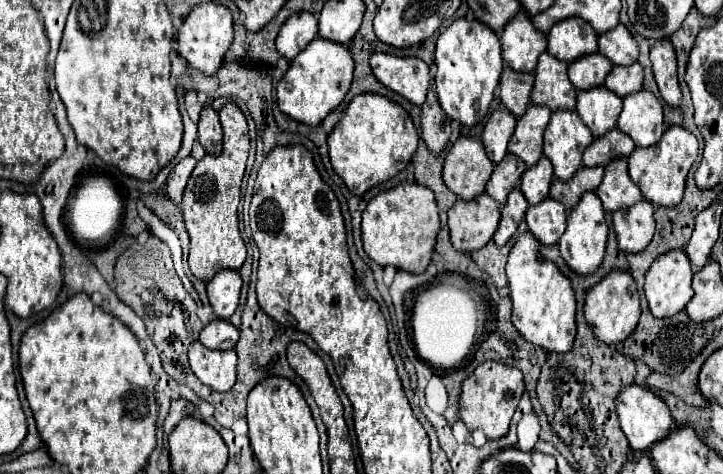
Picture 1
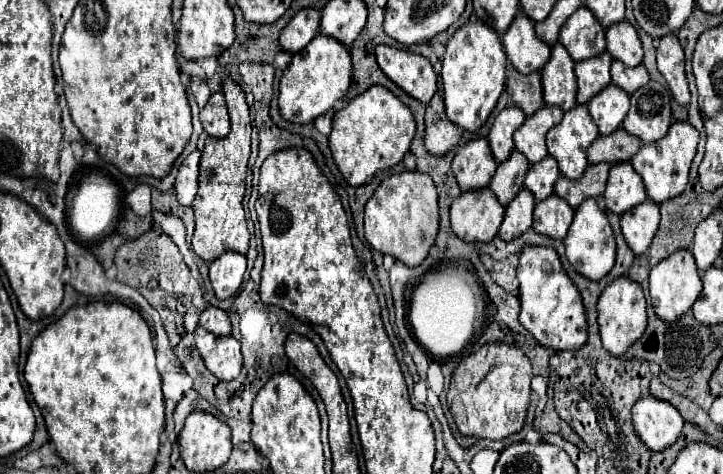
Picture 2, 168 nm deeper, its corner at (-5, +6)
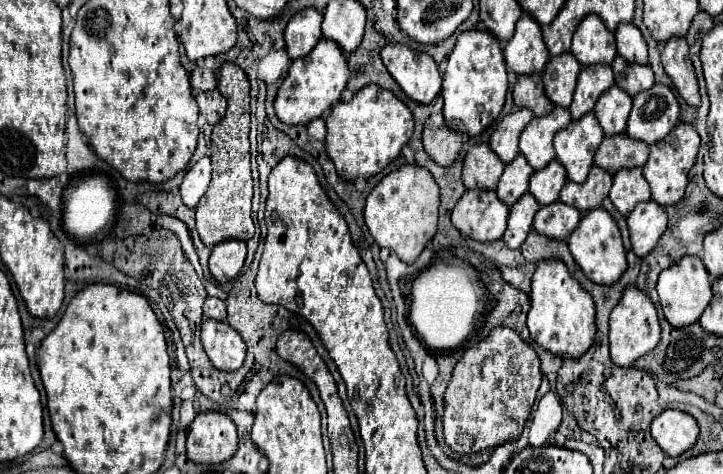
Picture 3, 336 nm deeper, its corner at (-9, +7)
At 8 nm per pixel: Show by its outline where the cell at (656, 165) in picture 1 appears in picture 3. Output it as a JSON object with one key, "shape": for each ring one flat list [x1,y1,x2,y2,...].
{"shape":[[679,123,663,141,657,141,651,145,649,159,643,165,643,177,651,185,653,201,667,207,667,205,675,205,683,197,685,185,687,185,687,173,695,163,697,151,699,151,699,133,689,123]]}

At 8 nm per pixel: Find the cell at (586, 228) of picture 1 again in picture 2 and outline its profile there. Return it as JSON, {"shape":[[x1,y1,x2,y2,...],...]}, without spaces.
{"shape":[[587,198,587,202,583,202,575,210,573,224,569,226,569,232,563,242,565,242,567,258,569,258,571,266,575,268,575,272,583,274,585,278,601,280,615,264,615,238,613,238,611,224,609,224,605,212,597,206,597,200,593,200,593,198]]}

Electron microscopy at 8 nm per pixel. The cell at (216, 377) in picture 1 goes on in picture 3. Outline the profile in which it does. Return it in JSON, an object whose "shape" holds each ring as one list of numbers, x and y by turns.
{"shape":[[205,319,201,325,201,343,211,363,221,371,239,369,245,361,245,341,227,321]]}

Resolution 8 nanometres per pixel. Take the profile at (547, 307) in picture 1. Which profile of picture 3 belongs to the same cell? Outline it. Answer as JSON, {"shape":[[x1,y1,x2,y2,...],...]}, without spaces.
{"shape":[[557,259,537,263,531,287,531,311,527,317,531,339,553,355,569,355,573,359,583,355,595,339,595,303,591,295]]}

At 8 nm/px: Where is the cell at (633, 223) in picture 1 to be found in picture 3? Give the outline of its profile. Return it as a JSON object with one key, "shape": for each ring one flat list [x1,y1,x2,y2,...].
{"shape":[[655,201,639,203,629,213,627,225,629,225,629,235,635,255,645,257,647,253,651,253,651,249,655,249,659,237,667,229,667,213]]}

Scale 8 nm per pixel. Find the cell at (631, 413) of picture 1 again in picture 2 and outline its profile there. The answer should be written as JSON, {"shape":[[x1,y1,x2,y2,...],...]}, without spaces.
{"shape":[[643,396,635,402,631,414,637,436,653,452,665,450,681,434,683,418,669,402,659,398,655,400,653,396]]}

